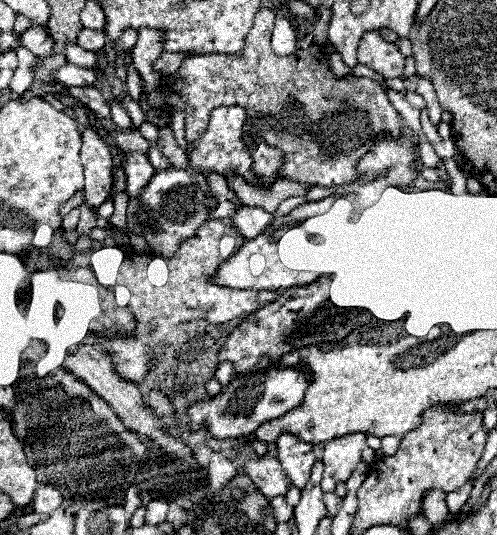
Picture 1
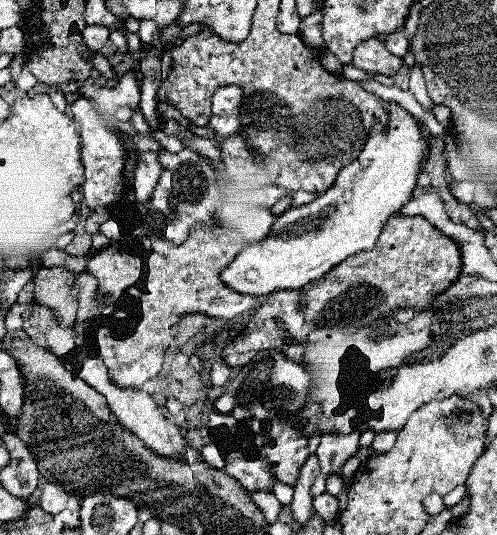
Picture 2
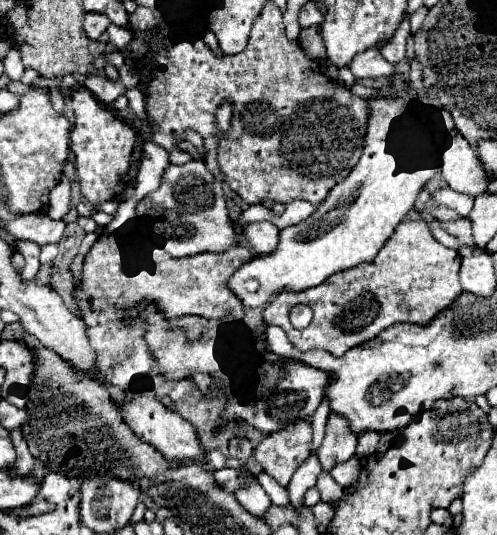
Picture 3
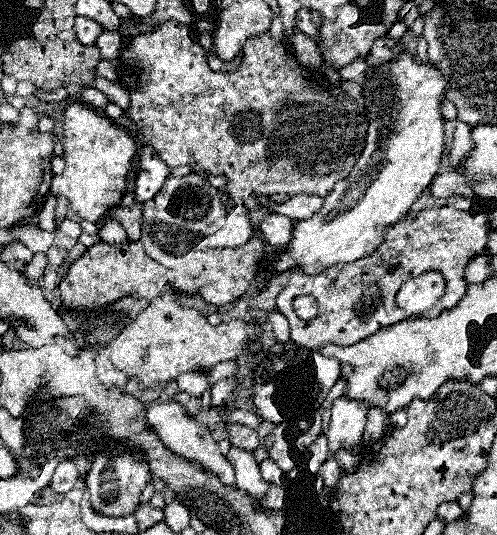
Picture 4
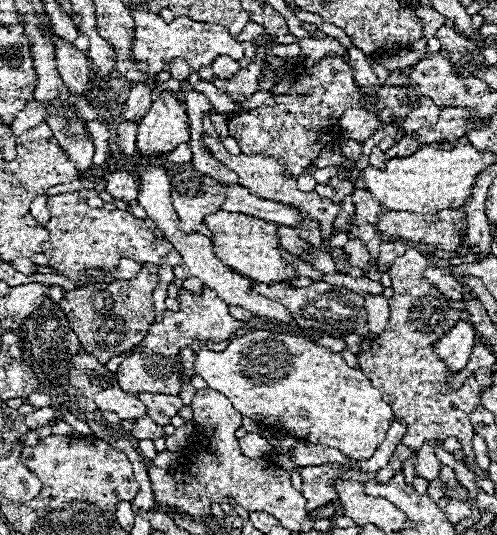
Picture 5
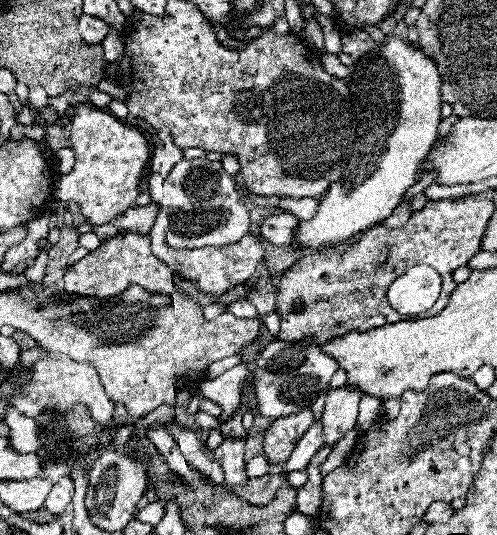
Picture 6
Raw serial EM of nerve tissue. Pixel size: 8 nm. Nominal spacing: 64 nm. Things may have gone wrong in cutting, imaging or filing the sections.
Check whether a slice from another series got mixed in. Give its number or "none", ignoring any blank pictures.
5

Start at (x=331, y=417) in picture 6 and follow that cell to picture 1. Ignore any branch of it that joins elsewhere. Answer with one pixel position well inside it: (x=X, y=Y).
(x=341, y=456)

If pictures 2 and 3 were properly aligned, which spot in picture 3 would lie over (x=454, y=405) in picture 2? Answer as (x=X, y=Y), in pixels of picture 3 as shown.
(x=454, y=414)

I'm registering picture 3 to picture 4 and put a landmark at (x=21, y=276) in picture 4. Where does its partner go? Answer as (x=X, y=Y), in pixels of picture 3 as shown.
(x=28, y=267)

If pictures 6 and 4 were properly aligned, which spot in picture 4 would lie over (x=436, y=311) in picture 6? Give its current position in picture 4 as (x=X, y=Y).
(x=444, y=312)

